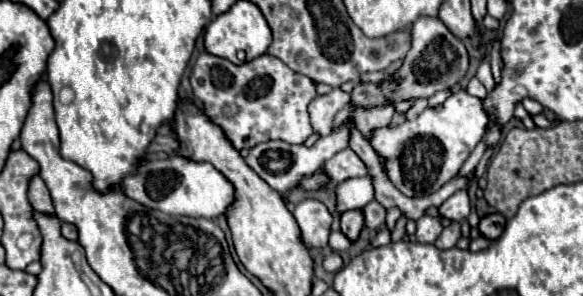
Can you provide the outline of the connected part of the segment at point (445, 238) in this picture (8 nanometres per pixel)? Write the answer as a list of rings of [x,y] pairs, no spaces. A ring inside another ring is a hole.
[[[453,221],[453,223],[451,223],[449,227],[445,227],[443,233],[437,237],[435,247],[439,247],[439,249],[451,249],[451,247],[455,247],[455,243],[459,241],[459,237],[461,237],[461,225]]]

